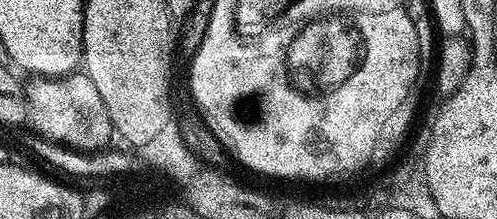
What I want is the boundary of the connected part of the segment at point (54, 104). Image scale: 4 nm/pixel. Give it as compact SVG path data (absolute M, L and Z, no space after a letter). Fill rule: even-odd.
M85 73L39 79L34 83L33 87L26 88L26 118L38 136L85 152L106 148L112 142L110 139L115 132L108 111L93 81Z

